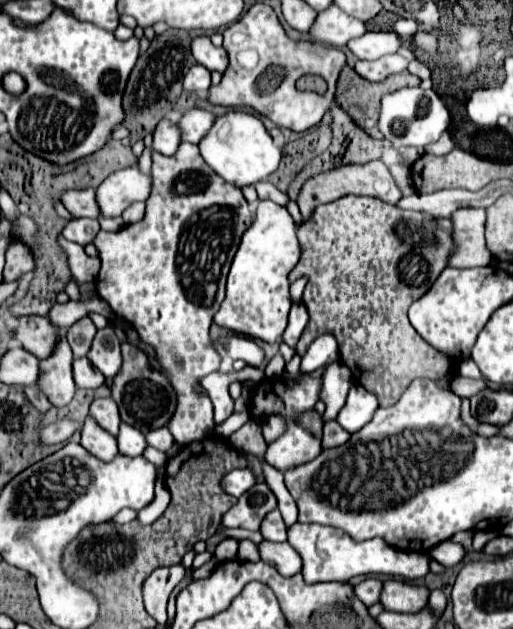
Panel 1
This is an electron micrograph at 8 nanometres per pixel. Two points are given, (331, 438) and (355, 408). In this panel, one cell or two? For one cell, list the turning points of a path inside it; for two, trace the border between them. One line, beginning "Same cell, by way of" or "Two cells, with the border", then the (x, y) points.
Two cells, with the border (336, 421), (348, 433), (350, 433), (350, 435)

